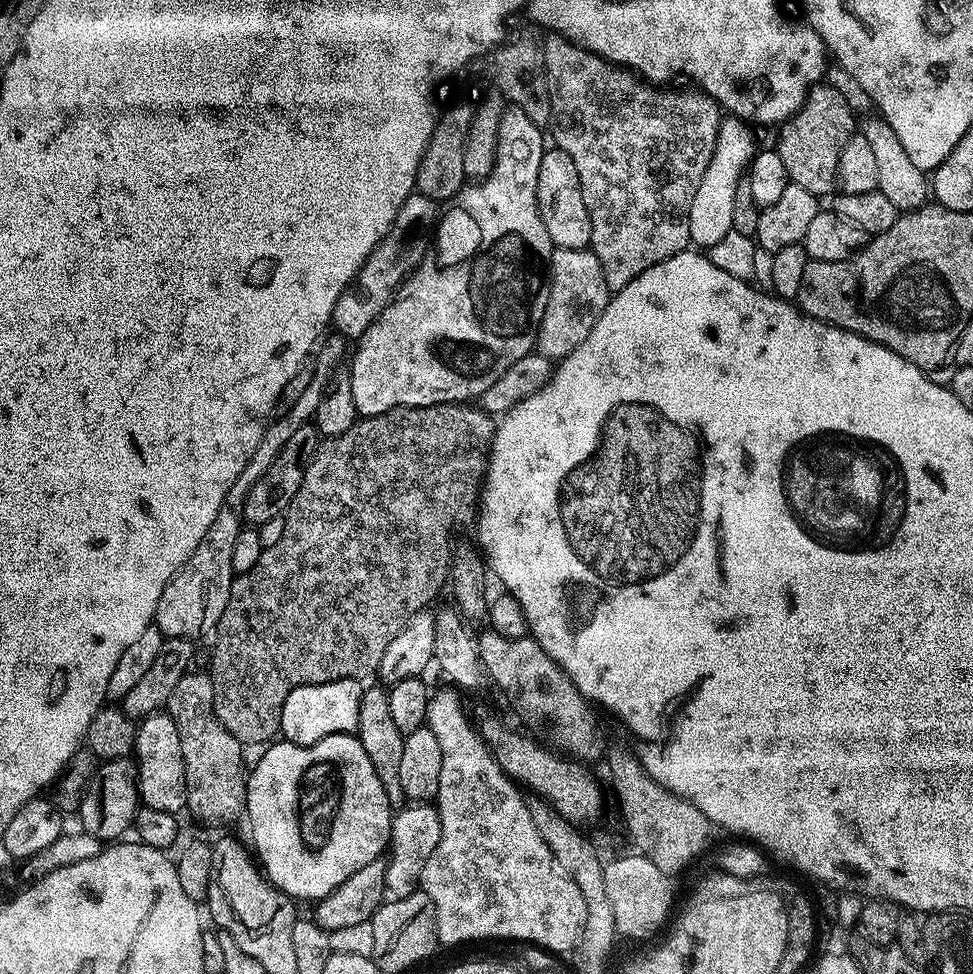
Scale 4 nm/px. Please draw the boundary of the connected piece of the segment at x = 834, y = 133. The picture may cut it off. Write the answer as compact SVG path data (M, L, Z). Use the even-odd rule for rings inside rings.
M821 82L809 88L808 97L804 100L803 106L789 120L779 125L780 141L774 144L774 150L782 158L782 163L786 165L789 181L802 186L802 190L810 190L810 194L814 194L817 198L824 198L824 195L827 197L837 187L838 158L842 154L842 146L846 146L846 142L857 131L858 120L855 119L857 117L850 106L846 104L845 99L838 94L838 90L832 89L828 83Z

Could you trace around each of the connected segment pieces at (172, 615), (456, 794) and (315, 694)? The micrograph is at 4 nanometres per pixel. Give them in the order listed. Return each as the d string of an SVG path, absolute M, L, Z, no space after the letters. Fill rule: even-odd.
M328 334L323 337L314 356L316 364L314 363L314 375L310 386L306 386L306 391L298 397L298 402L294 402L294 406L285 416L276 416L269 423L268 429L262 434L262 442L258 442L258 450L254 450L250 462L246 462L242 474L238 474L234 486L230 486L227 506L218 510L218 518L210 522L210 530L206 530L202 542L198 542L194 554L190 554L190 558L176 571L174 578L170 578L166 590L162 590L162 598L158 598L154 624L164 637L196 638L196 635L204 628L204 619L212 621L217 619L218 602L228 599L228 585L234 579L230 562L234 551L234 538L238 538L242 527L242 516L237 510L243 509L244 501L252 494L254 482L258 482L258 478L262 478L262 474L270 470L274 458L282 454L286 442L290 442L290 438L294 438L294 433L302 430L302 426L315 417L318 402L322 402L324 397L325 383L331 378L333 372L337 371L339 364L336 363L343 358L344 347L346 347L346 341L339 334ZM231 507L236 508L236 512Z
M451 687L444 688L441 692L433 691L428 698L428 718L426 726L438 738L438 747L442 749L442 775L438 778L438 794L434 801L434 807L440 819L440 837L438 846L434 846L434 854L426 858L426 866L422 870L420 888L434 902L436 911L436 938L441 945L444 944L464 944L467 940L529 940L532 944L541 944L544 948L549 948L552 952L571 953L576 945L580 943L580 935L586 922L586 904L582 902L582 894L578 891L578 886L558 866L554 854L550 854L550 846L542 842L542 834L538 834L538 829L534 827L534 821L530 818L528 801L522 795L521 789L517 787L511 776L498 766L498 762L492 757L492 752L488 748L488 743L481 738L479 731L468 721L468 712L464 709L464 704L460 701L461 693Z
M339 680L318 686L298 686L282 706L279 735L290 744L313 744L327 736L347 736L356 732L362 684L359 680Z

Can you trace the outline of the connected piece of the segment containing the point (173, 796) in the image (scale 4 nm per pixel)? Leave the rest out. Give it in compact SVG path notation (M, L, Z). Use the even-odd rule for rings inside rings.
M157 714L139 721L134 759L138 765L138 783L143 807L163 812L183 813L188 802L188 791L184 781L182 742L178 726L174 726L170 717L166 714Z

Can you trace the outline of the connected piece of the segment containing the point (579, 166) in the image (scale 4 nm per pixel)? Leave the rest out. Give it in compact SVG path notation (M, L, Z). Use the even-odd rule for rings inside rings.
M555 34L549 35L543 41L544 73L548 75L548 93L552 99L552 118L550 129L555 147L561 148L566 154L570 154L574 160L575 169L578 170L578 182L581 183L582 198L585 199L586 210L590 214L590 222L593 224L591 252L596 255L602 266L602 274L606 278L609 289L613 293L622 291L638 274L650 270L658 262L666 262L674 254L685 251L690 244L690 202L694 202L694 194L698 190L698 182L702 182L702 174L706 174L706 166L710 166L710 158L714 154L714 146L718 138L722 109L716 103L713 96L703 90L696 92L675 92L672 86L657 86L641 78L633 69L621 66L619 63L603 60L598 54L587 52L573 44L571 40L563 39Z

